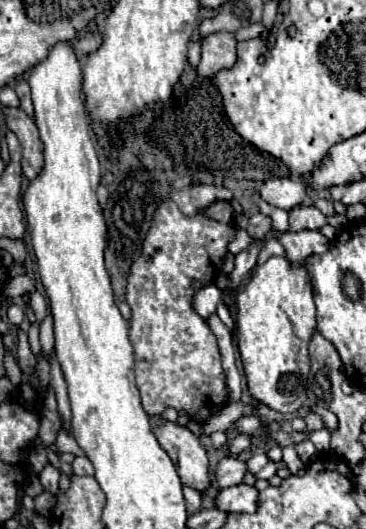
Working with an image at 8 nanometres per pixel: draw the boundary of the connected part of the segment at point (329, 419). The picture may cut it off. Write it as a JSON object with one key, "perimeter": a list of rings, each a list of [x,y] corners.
{"perimeter":[[[314,406],[314,408],[312,408],[312,412],[316,412],[316,414],[324,420],[324,424],[326,424],[328,432],[334,432],[334,430],[338,428],[338,418],[336,418],[330,410],[326,410],[326,408],[322,408],[322,406]]]}

